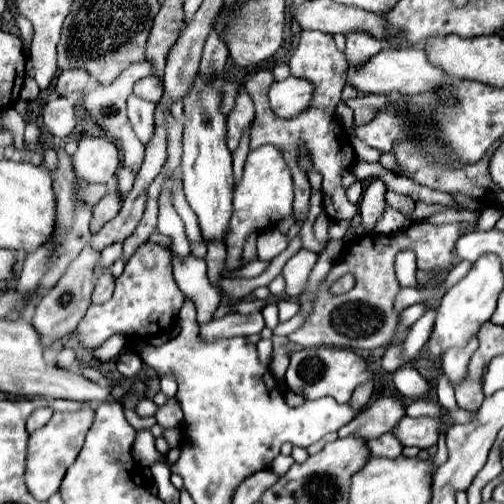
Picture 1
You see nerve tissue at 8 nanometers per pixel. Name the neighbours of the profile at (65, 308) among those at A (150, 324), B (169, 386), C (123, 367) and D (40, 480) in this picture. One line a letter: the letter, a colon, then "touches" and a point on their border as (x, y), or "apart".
A: touches (81, 318)
B: apart
C: apart
D: apart

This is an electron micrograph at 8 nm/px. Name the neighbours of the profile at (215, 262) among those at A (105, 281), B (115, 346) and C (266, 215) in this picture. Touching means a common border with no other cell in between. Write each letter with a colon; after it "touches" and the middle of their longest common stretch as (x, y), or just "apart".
A: apart
B: apart
C: touches (226, 252)

